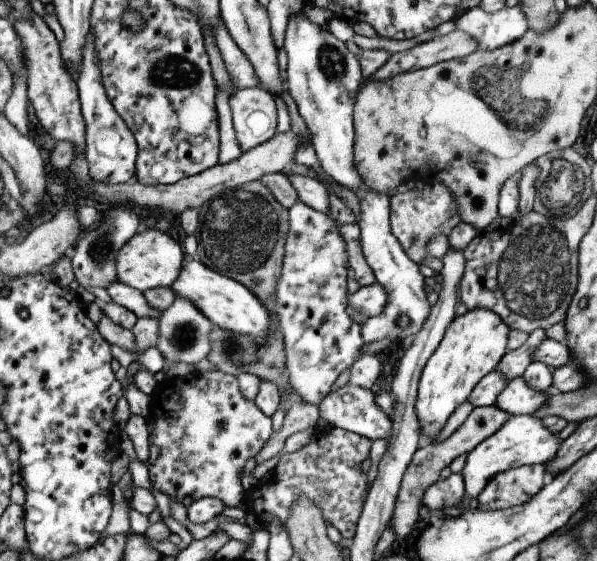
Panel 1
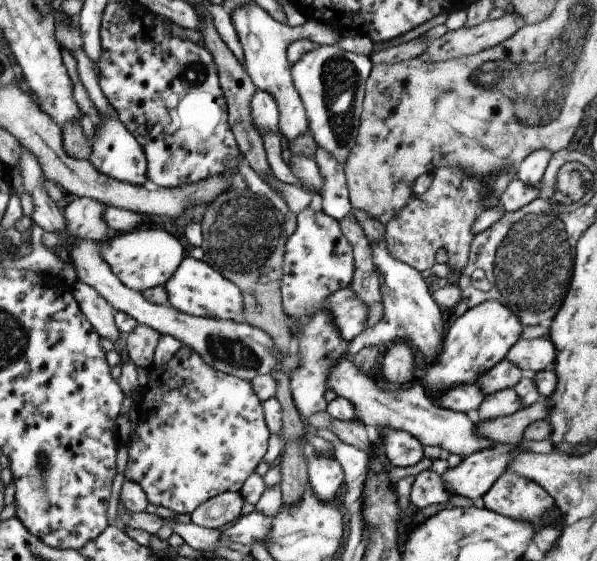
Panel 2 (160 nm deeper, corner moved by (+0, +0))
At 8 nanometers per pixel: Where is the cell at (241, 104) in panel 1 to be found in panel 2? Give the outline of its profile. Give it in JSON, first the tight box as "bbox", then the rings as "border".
{"bbox":[249,91,278,136],"border":[[[256,91],[249,102],[249,116],[254,128],[263,136],[265,132],[278,132],[278,111],[275,100],[263,91]]]}

